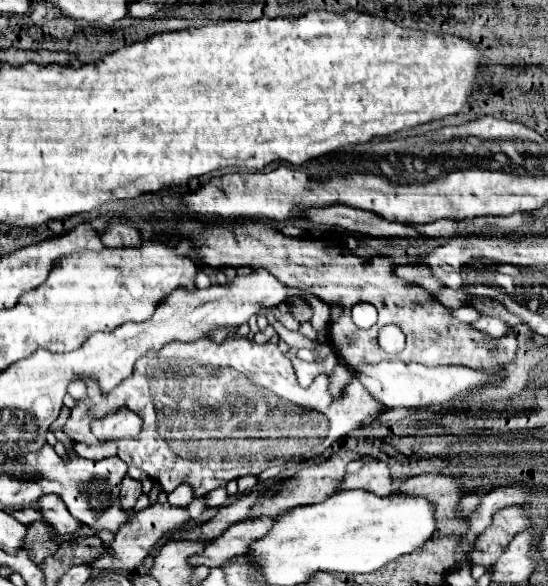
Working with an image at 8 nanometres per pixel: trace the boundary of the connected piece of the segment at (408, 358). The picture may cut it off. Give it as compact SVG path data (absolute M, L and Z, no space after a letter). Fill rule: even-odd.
M244 222L244 224L216 224L216 228L204 228L200 232L200 224L188 224L188 236L192 236L192 244L200 248L200 260L214 268L252 268L252 270L268 270L274 278L278 278L284 286L296 288L304 294L312 294L326 302L330 308L340 308L340 316L330 322L328 326L328 342L334 350L334 354L348 366L356 368L362 364L378 364L380 360L388 358L382 348L378 346L378 330L386 324L396 324L406 334L406 350L398 356L402 362L420 362L424 366L440 366L440 364L464 364L470 368L492 368L498 364L510 364L516 358L516 334L506 334L502 338L494 338L486 332L476 330L472 324L460 322L452 316L452 308L440 304L426 288L418 284L408 284L402 278L396 276L394 264L390 256L378 256L364 262L364 258L356 256L351 250L338 246L328 239L322 238L291 238L285 236L272 224L256 224L256 222ZM356 302L370 302L378 308L378 322L370 330L360 330L354 326L350 318L350 306Z

